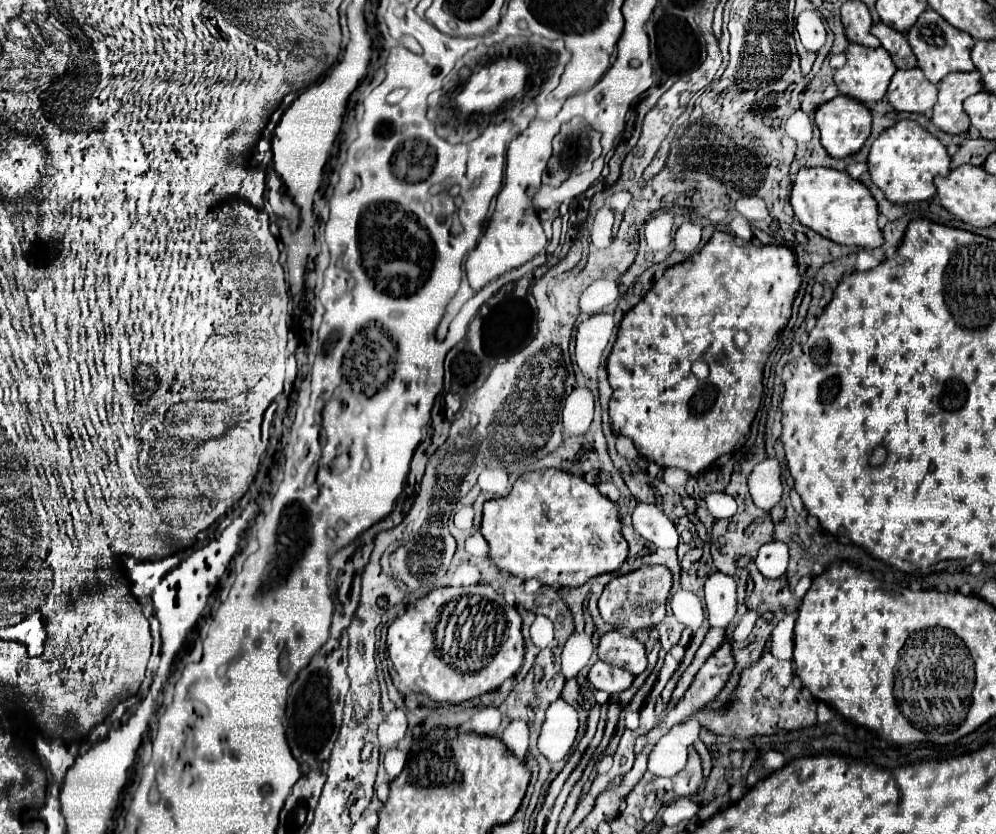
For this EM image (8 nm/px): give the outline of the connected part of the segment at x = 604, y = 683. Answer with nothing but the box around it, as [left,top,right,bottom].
[588,660,634,694]

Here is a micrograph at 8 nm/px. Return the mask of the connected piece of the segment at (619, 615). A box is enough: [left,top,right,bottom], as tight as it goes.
[598,566,672,634]

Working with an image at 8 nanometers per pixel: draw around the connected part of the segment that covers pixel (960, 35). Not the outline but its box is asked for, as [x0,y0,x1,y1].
[908,8,974,84]

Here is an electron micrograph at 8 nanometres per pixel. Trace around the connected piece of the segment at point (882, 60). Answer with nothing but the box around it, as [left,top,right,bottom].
[834,44,896,104]

